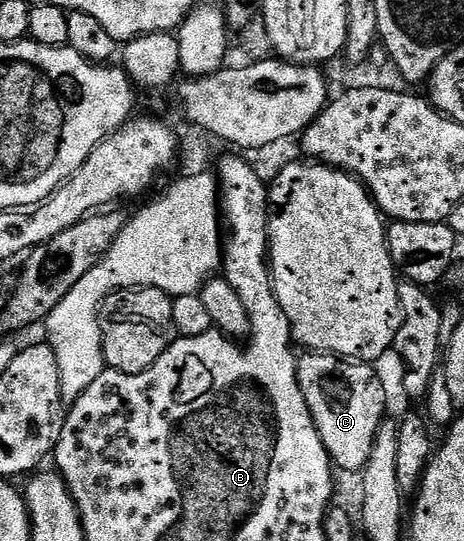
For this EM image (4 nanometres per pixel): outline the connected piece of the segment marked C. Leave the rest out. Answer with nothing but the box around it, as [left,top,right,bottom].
[297,353,386,473]

